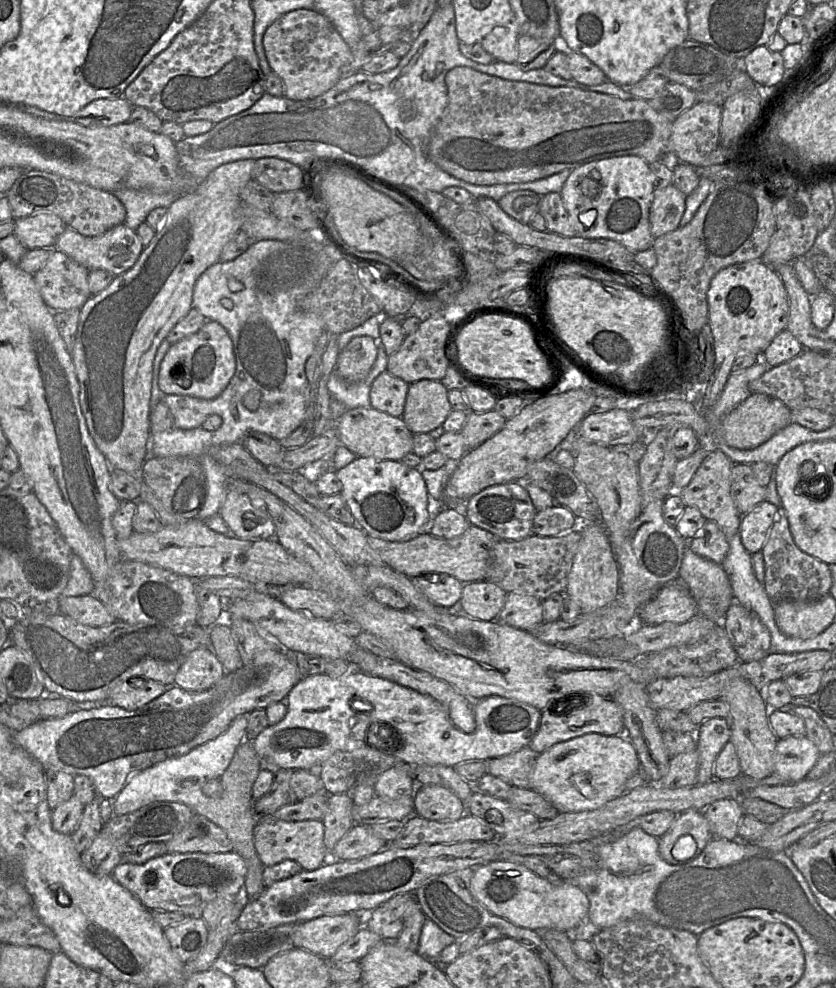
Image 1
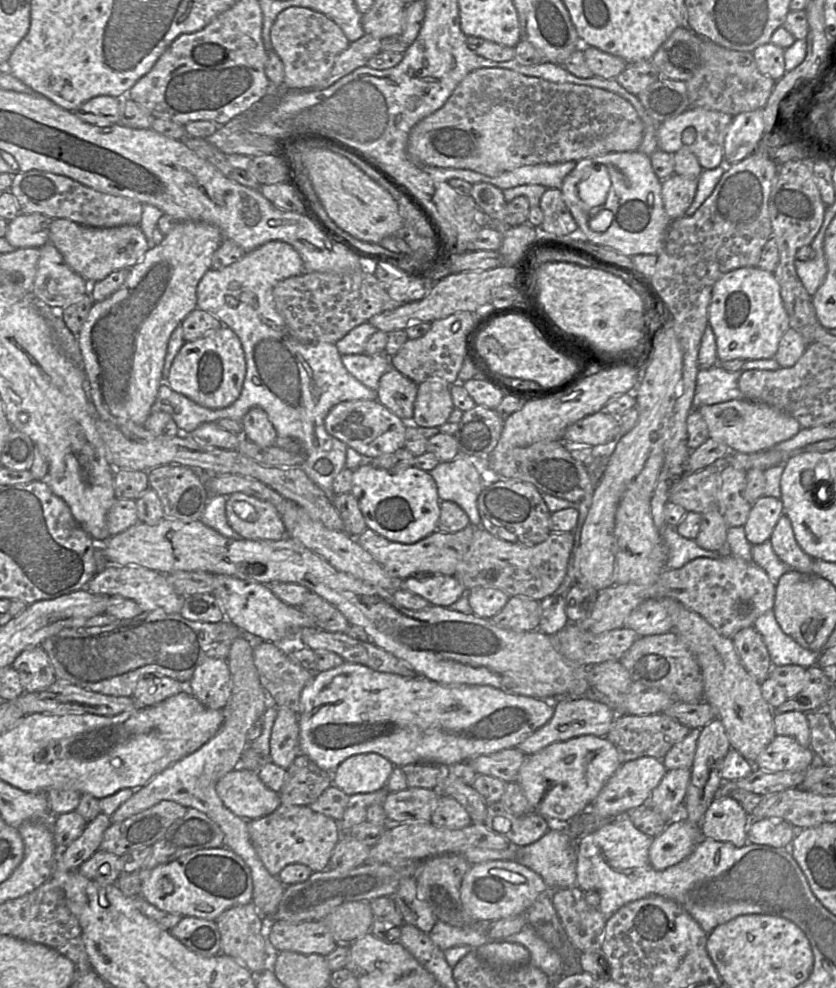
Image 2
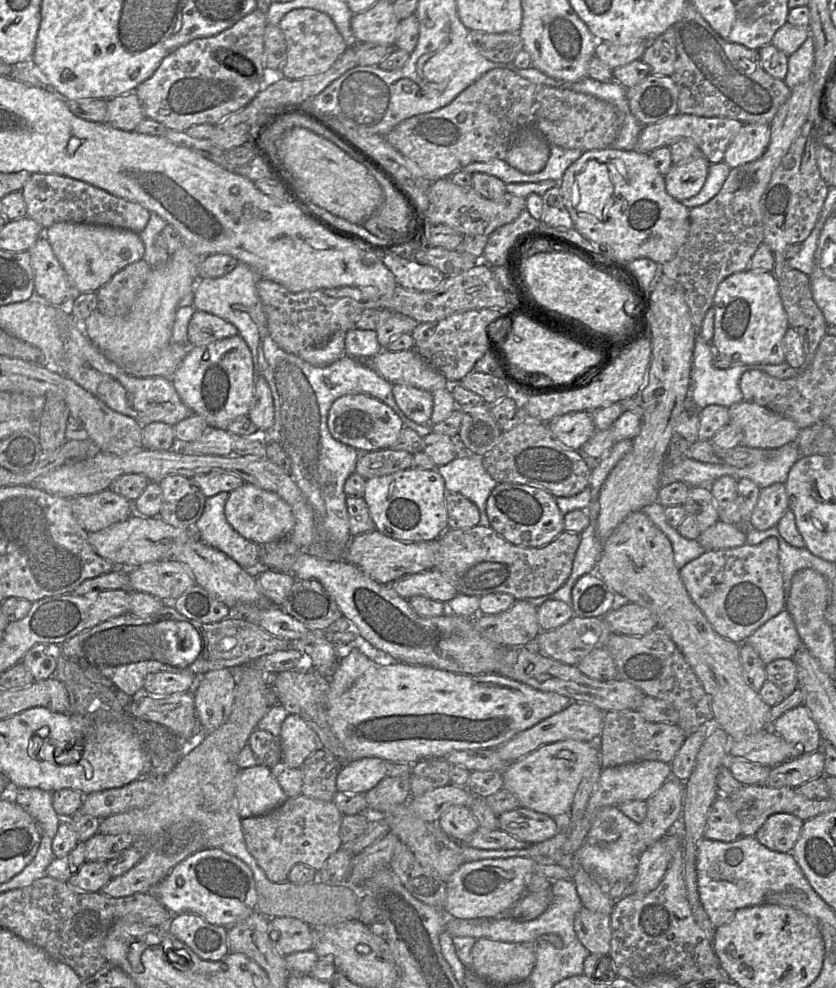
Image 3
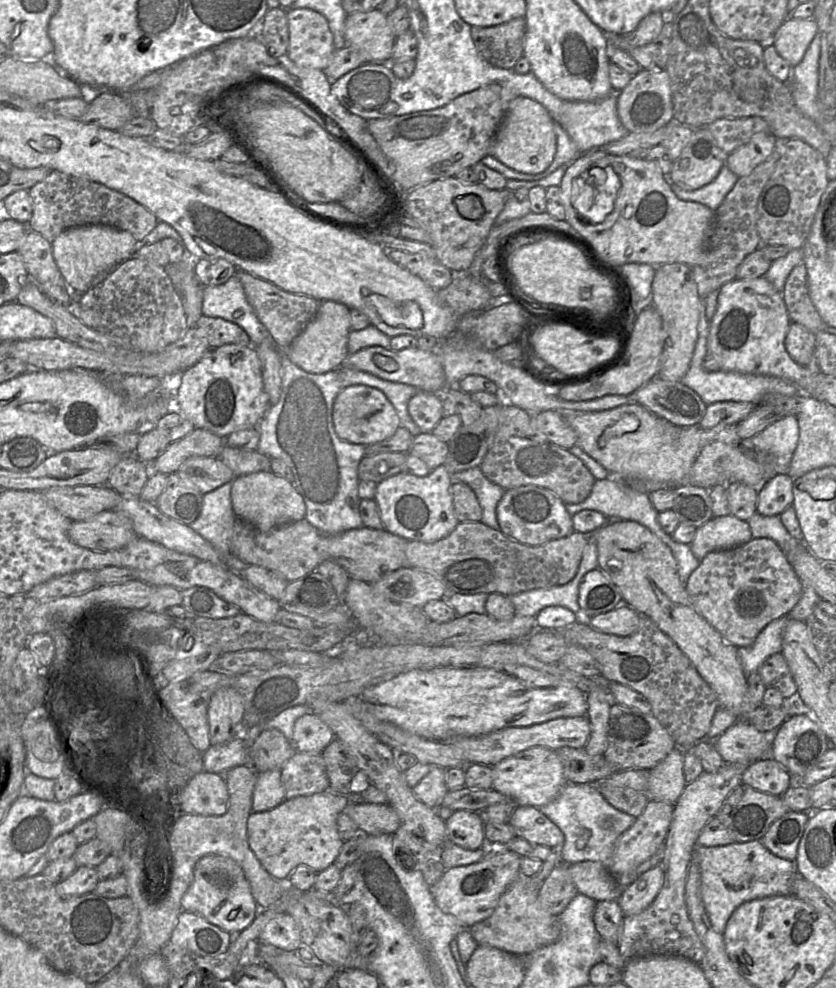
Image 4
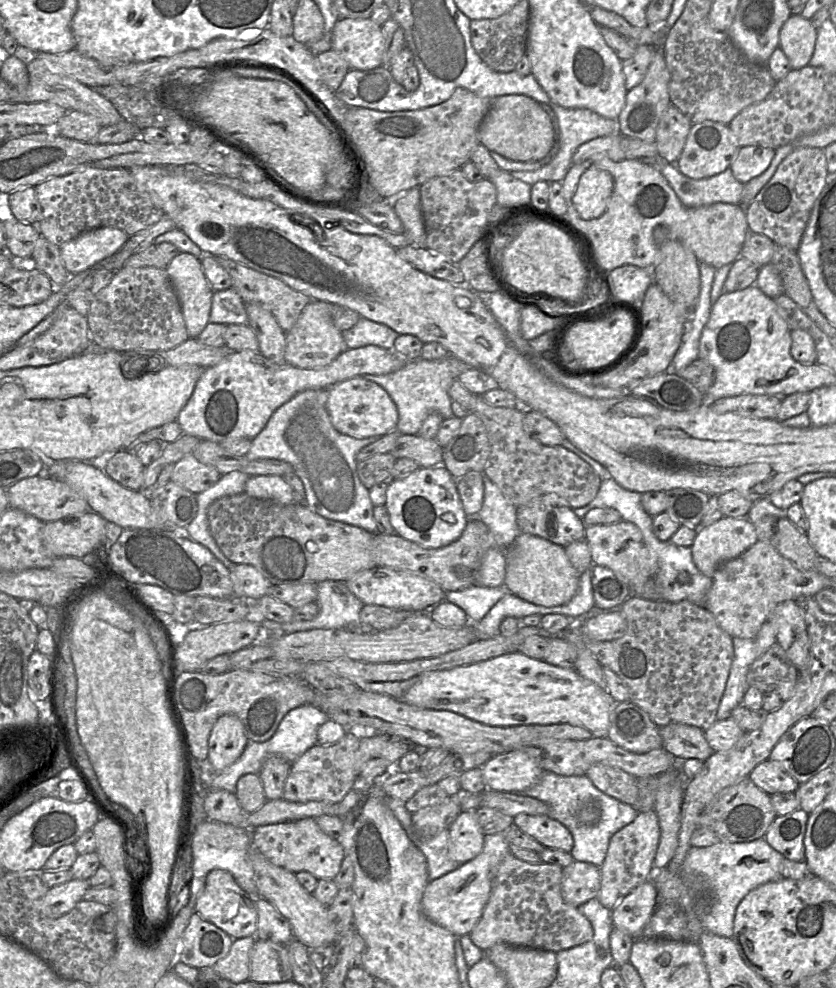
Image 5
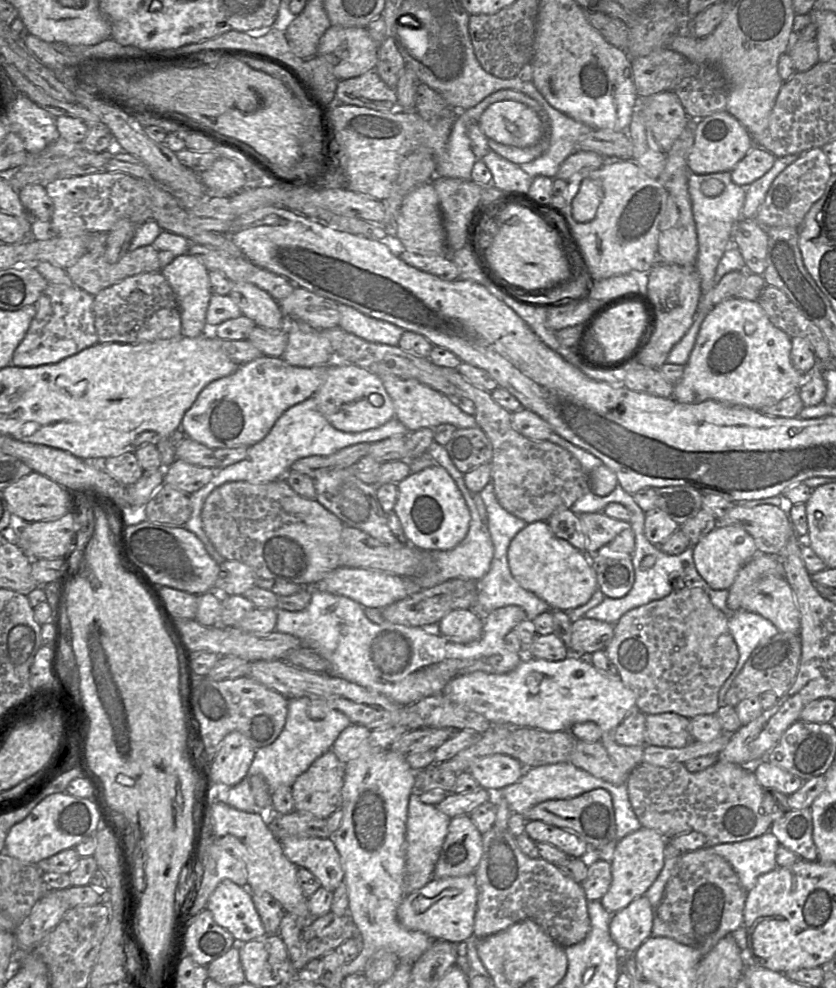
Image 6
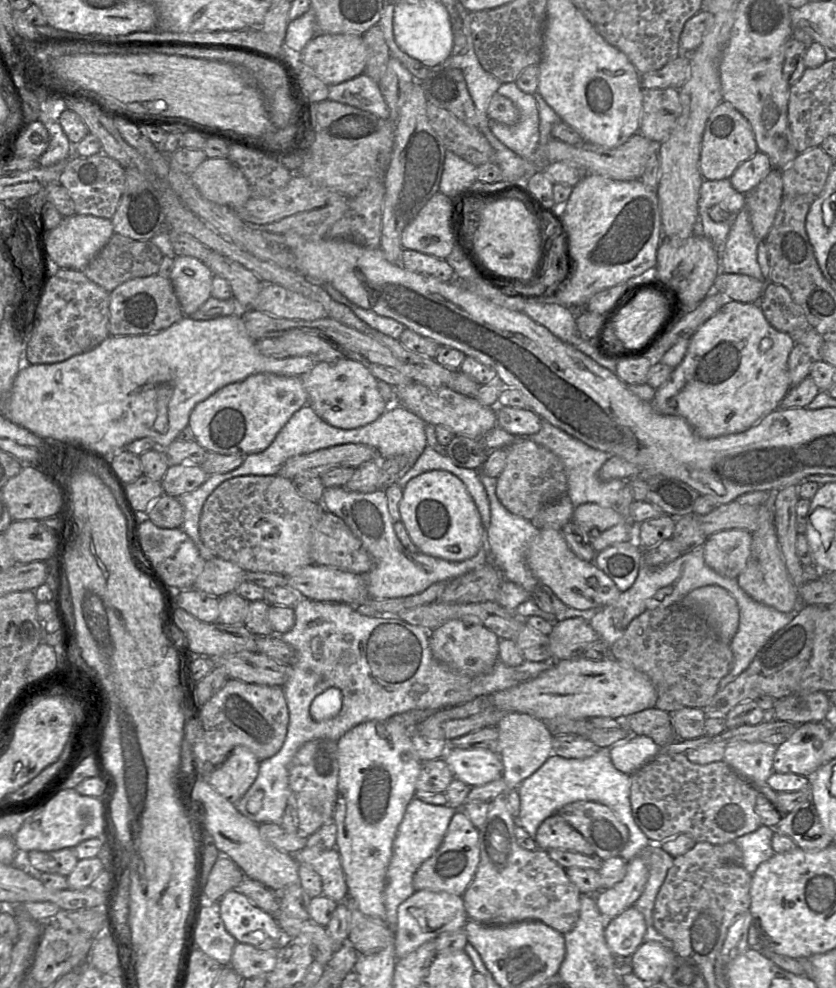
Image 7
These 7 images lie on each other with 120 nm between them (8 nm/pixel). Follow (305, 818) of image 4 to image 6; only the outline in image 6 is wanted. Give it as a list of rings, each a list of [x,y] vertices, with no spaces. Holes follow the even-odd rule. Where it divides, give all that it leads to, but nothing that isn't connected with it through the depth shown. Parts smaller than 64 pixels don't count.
[[[330,837],[281,838],[285,856],[298,868],[309,870],[321,886],[333,893],[344,879],[340,855]]]

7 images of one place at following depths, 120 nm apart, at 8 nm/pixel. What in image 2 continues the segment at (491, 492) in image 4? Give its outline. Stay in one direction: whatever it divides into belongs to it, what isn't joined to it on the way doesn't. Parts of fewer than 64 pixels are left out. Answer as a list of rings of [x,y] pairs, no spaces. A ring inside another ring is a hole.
[[[460,452],[453,460],[440,462],[429,472],[437,484],[440,500],[455,502],[466,512],[470,524],[481,527],[478,497],[488,483],[504,478],[493,476],[486,459]]]

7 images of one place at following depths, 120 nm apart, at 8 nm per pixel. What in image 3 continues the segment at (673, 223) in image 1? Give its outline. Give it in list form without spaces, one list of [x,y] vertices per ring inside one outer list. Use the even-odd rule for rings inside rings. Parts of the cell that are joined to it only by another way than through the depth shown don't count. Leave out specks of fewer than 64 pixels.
[[[704,156],[682,165],[672,165],[664,175],[667,193],[679,202],[695,196],[706,181],[709,166]]]

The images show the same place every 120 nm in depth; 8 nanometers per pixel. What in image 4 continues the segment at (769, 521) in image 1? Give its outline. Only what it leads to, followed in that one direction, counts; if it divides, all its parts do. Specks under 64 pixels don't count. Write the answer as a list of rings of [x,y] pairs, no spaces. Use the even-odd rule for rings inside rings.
[[[777,474],[758,491],[756,511],[762,515],[780,515],[793,502],[794,479],[786,474]]]

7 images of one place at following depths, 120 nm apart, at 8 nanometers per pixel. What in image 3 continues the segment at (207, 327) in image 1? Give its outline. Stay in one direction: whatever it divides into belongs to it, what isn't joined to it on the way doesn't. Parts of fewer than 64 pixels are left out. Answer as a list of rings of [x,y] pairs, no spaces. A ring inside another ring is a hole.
[[[240,335],[219,339],[202,346],[192,346],[172,378],[172,383],[182,401],[195,414],[203,417],[209,426],[226,429],[239,416],[248,414],[255,389],[255,368],[251,351]]]

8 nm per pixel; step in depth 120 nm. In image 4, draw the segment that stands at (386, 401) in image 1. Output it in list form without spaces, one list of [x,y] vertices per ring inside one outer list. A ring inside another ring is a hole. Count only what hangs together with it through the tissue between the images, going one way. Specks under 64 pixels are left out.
[[[420,391],[410,399],[408,412],[423,432],[432,432],[443,418],[442,395]]]

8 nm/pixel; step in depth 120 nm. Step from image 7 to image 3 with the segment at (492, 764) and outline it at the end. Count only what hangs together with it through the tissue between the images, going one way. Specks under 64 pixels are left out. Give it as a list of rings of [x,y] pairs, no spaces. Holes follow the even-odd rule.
[[[577,740],[557,741],[544,745],[522,758],[509,763],[506,769],[501,772],[504,780],[503,787],[519,799],[521,807],[529,808],[554,818],[561,814],[570,813],[575,793],[585,771],[596,761],[600,761],[600,750],[597,742]]]

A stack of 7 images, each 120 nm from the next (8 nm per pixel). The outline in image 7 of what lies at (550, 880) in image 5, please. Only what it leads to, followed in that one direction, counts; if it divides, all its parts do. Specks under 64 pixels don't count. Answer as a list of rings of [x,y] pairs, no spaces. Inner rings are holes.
[[[498,795],[489,802],[484,824],[479,828],[480,861],[477,871],[463,894],[463,902],[469,920],[486,925],[505,926],[526,920],[538,920],[565,935],[570,932],[579,917],[581,893],[568,879],[565,869],[552,860],[542,849],[523,849],[515,837],[516,820],[508,809],[506,795]]]

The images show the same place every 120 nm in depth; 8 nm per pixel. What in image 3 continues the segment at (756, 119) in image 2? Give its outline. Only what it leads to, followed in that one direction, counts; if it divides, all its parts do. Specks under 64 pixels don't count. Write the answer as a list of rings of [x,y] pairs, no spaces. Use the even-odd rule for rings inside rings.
[[[743,124],[728,145],[723,161],[732,169],[763,155],[770,141],[768,124]]]

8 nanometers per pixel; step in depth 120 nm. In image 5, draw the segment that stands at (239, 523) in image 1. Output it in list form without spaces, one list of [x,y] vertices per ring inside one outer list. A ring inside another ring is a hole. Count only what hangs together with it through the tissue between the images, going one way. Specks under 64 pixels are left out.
[[[257,475],[246,481],[244,492],[251,497],[276,501],[283,505],[304,503],[283,476]]]

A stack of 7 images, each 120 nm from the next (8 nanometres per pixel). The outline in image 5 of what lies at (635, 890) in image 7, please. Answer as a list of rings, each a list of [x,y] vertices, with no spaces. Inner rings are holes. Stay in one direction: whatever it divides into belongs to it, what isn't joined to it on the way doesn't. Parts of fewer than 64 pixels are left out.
[[[655,810],[640,812],[630,824],[616,832],[609,842],[605,861],[600,867],[601,889],[598,899],[609,910],[654,874],[654,859],[660,842],[660,826]]]

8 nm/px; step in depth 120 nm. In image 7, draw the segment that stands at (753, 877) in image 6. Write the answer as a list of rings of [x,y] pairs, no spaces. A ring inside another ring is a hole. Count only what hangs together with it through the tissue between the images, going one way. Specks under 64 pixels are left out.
[[[760,826],[756,831],[740,836],[734,843],[741,849],[740,865],[753,874],[761,863],[770,859],[774,854],[772,838],[774,828]]]

